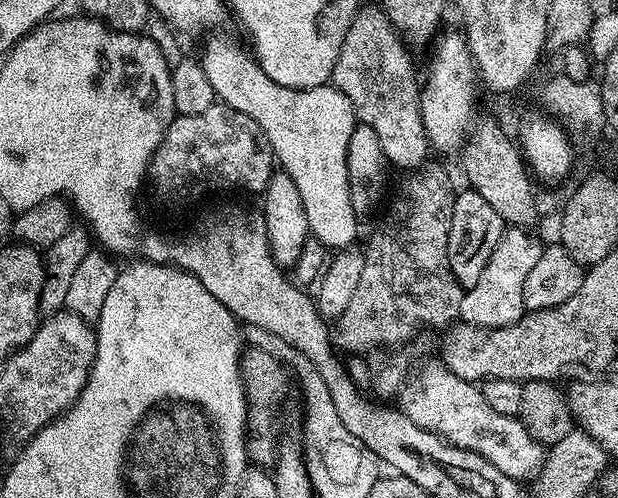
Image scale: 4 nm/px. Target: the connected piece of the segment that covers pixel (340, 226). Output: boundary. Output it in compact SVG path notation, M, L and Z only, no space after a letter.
M214 33L210 40L202 47L200 62L208 81L212 84L215 96L225 106L246 111L260 129L268 137L270 147L273 149L281 170L296 181L296 189L300 189L300 197L304 201L304 209L308 213L308 225L311 236L319 239L326 247L346 249L358 235L360 220L354 215L352 202L349 200L348 179L348 143L356 126L356 116L352 109L352 101L344 97L336 89L326 87L313 87L312 89L288 89L284 85L276 85L260 69L257 59L253 58L249 50L242 51L238 43L233 43L222 33Z

